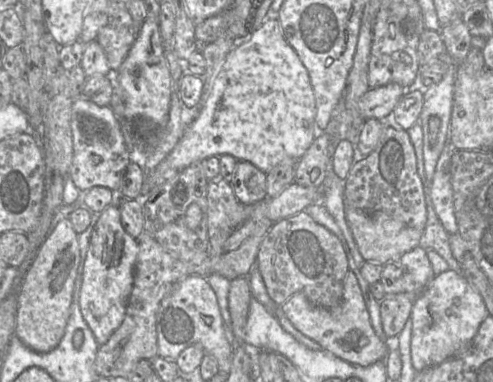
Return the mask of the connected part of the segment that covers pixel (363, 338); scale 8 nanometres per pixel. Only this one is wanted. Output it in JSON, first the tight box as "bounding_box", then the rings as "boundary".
{"bounding_box":[281,270,389,366],"boundary":[[[351,270],[344,279],[343,298],[338,306],[328,309],[316,307],[299,292],[283,303],[281,309],[298,331],[320,344],[323,350],[353,365],[369,366],[385,360],[389,352],[389,339],[381,340],[376,335],[357,277]]]}

